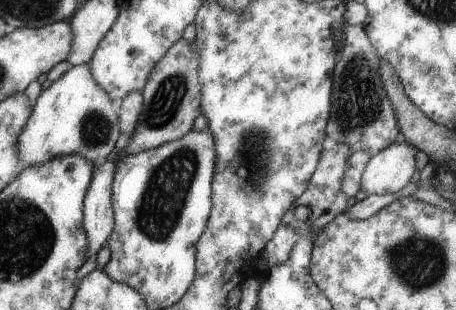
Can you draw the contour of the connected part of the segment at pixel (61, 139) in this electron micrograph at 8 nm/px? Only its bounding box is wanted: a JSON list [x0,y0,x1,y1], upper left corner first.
[19,65,118,170]

